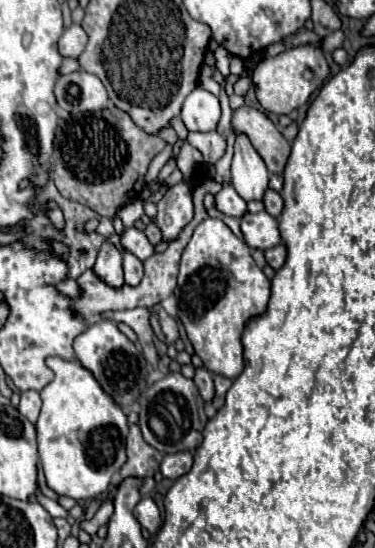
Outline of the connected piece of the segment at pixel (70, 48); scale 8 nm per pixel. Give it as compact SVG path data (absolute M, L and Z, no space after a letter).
M71 25L65 29L65 33L59 39L59 51L63 57L79 57L81 51L85 49L87 43L87 33L83 31L81 25Z

